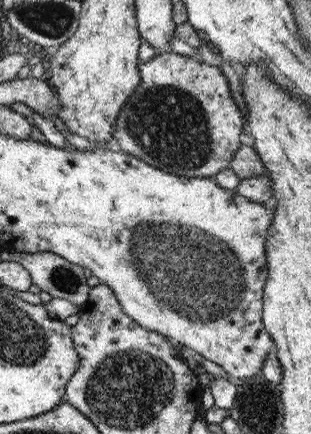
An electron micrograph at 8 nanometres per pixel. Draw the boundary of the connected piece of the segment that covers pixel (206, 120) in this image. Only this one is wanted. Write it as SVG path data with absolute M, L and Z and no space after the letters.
M172 52L157 54L140 63L138 70L140 84L124 103L114 124L112 139L118 150L163 172L188 178L212 178L222 170L227 170L241 146L240 134L245 119L232 98L224 73L217 66Z

